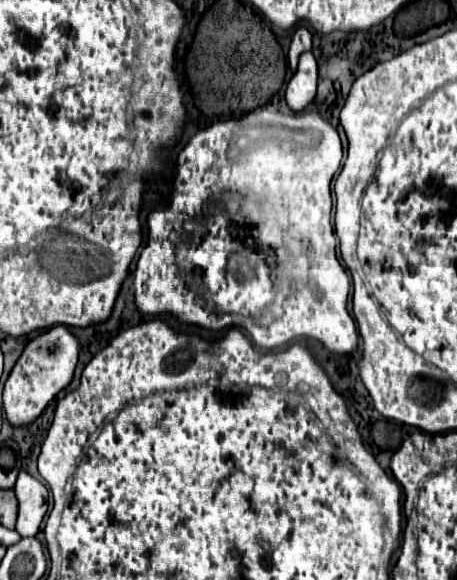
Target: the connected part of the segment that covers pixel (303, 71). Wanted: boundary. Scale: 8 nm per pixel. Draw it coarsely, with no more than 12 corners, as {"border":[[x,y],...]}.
{"border":[[312,52],[300,56],[286,86],[286,104],[302,112],[314,102],[318,66]]}

